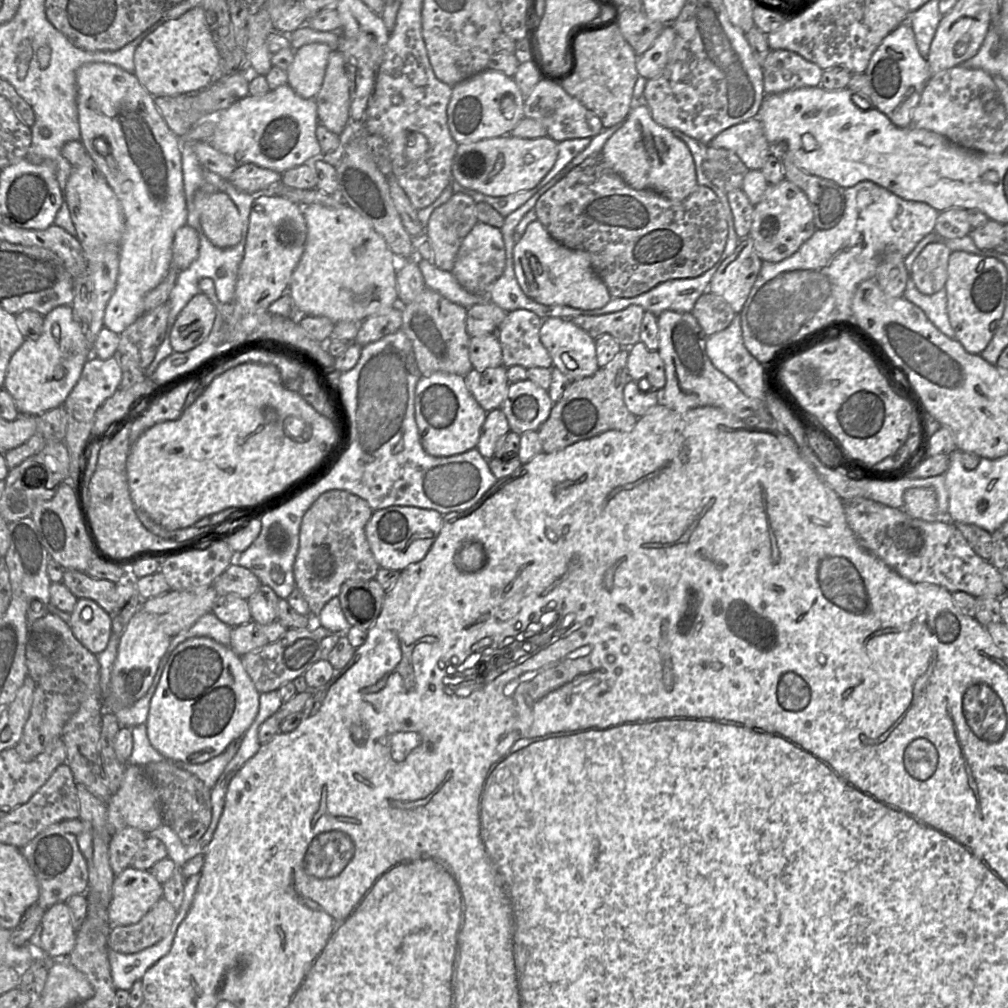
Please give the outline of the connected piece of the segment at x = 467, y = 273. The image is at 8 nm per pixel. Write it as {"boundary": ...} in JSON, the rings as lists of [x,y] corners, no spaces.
{"boundary":[[[478,222],[462,241],[451,271],[458,283],[475,295],[487,295],[487,290],[504,272],[506,249],[501,229]]]}

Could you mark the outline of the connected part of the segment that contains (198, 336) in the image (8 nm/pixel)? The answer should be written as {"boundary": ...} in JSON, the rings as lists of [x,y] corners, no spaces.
{"boundary":[[[203,293],[195,295],[177,316],[170,334],[174,352],[187,352],[200,345],[210,334],[217,309]]]}

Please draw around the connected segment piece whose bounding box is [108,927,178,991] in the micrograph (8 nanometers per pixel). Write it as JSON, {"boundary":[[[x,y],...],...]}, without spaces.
{"boundary":[[[178,927],[171,928],[161,941],[138,953],[124,954],[110,950],[108,947],[115,987],[130,991],[134,982],[141,980],[146,971],[170,951],[177,930]]]}

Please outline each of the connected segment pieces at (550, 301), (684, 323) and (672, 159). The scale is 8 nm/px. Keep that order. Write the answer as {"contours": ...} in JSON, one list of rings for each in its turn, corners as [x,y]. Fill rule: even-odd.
{"contours":[[[[538,220],[531,222],[513,250],[514,271],[523,292],[544,305],[566,305],[582,310],[604,307],[612,298],[594,271],[590,256],[556,241]]],[[[666,310],[657,316],[659,329],[659,346],[657,352],[664,362],[666,384],[663,390],[656,390],[661,394],[661,402],[676,411],[686,411],[701,406],[714,406],[723,409],[737,419],[744,420],[754,415],[759,418],[757,429],[776,430],[776,422],[765,408],[763,401],[747,397],[738,386],[712,364],[706,352],[706,334],[691,312],[676,312]]],[[[636,101],[620,128],[601,150],[606,163],[633,189],[651,190],[682,201],[696,188],[697,178],[692,154],[672,130],[659,125],[643,101]]]]}

